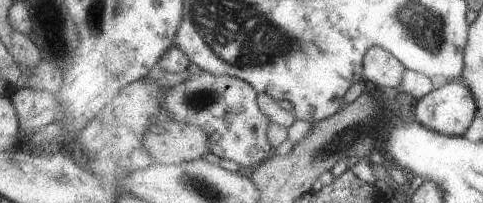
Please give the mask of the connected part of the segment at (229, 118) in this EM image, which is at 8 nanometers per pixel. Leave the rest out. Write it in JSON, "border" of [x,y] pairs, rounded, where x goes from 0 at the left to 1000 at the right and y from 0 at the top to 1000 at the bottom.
{"border":[[[420,350],[352,433],[342,468],[342,581],[398,606],[424,631],[437,685],[435,754],[491,798],[524,842],[565,754],[557,675],[563,581],[536,517],[536,453],[513,399],[482,374],[451,374]]]}

